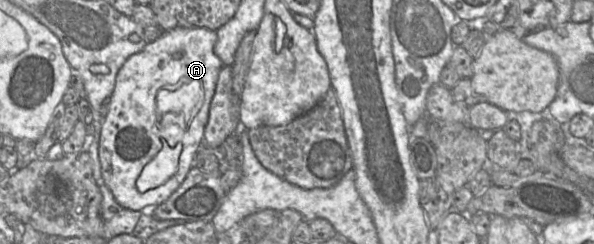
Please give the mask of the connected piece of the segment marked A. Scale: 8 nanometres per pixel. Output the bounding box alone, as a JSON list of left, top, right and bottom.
[99,28,224,214]

